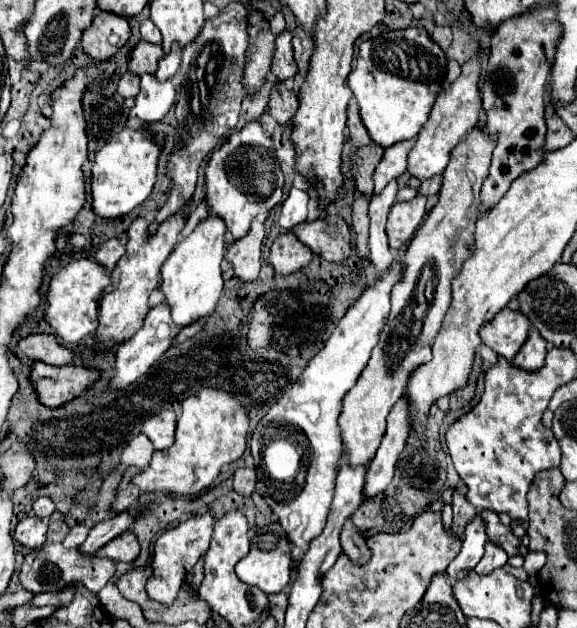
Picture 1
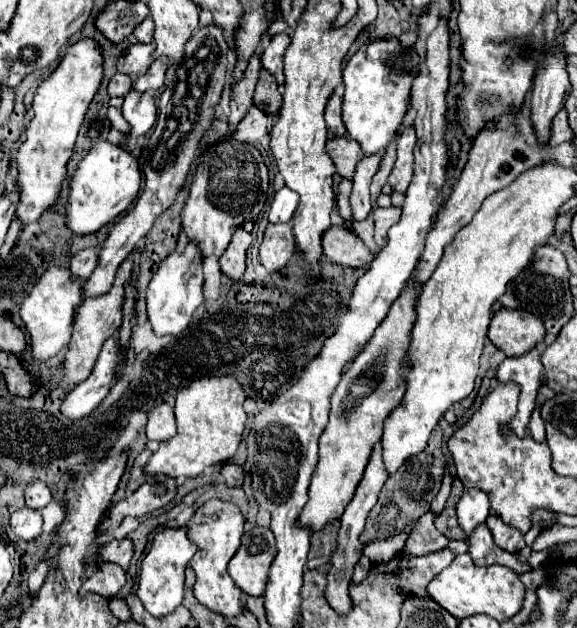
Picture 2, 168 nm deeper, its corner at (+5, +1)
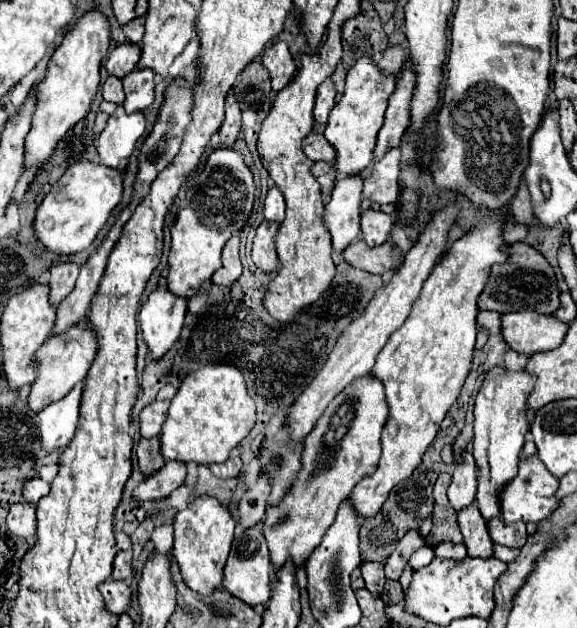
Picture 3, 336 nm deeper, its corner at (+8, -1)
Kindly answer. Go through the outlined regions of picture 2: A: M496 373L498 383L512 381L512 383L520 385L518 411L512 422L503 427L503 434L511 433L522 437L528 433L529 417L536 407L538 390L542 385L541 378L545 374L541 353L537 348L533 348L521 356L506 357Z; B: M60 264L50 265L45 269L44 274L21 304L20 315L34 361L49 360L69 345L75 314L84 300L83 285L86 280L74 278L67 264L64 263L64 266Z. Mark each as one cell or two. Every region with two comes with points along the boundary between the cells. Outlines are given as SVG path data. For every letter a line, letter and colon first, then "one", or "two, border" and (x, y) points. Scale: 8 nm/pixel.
A: one
B: one

